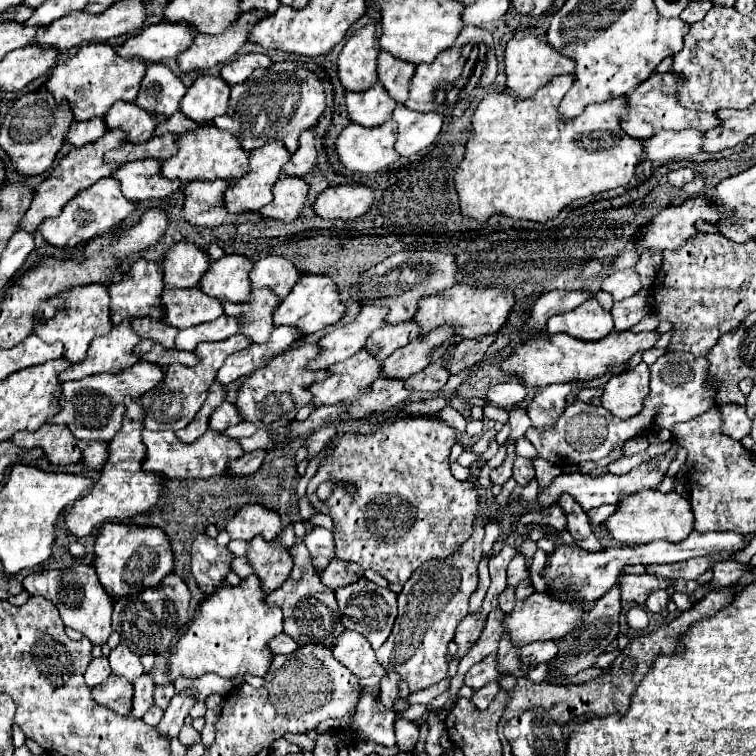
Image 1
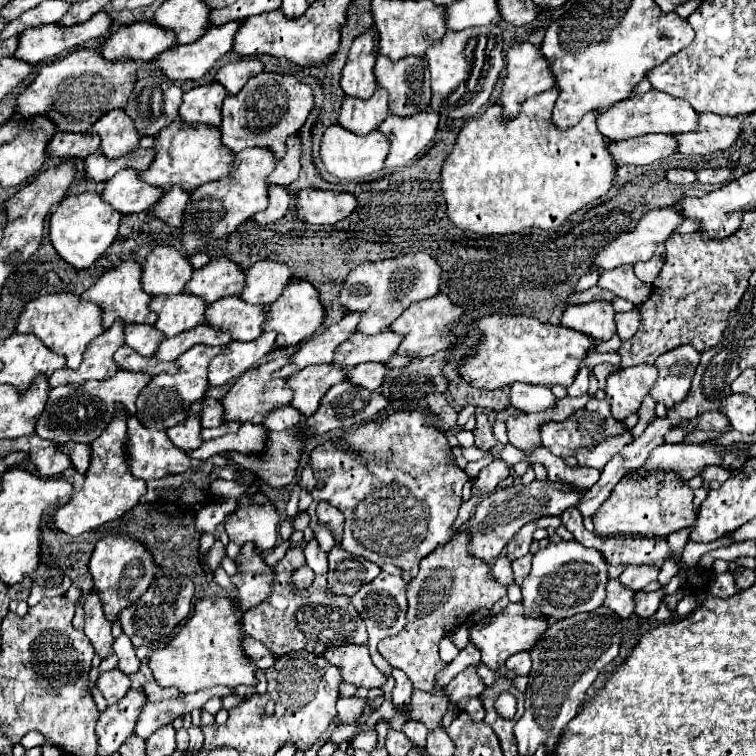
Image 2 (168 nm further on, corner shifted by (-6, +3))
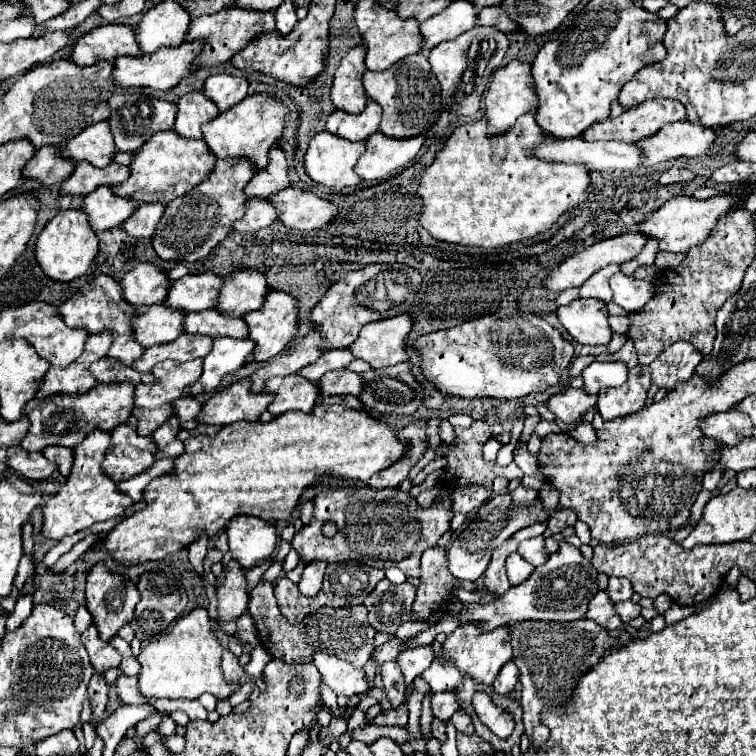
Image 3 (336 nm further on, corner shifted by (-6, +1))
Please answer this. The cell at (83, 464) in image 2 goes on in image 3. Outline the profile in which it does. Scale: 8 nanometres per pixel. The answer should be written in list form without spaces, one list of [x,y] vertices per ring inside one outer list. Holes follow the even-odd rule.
[[[54,445],[54,447],[46,447],[46,449],[42,451],[42,455],[58,467],[60,475],[66,477],[66,475],[70,473],[70,461],[72,461],[70,447],[56,447],[56,445]]]

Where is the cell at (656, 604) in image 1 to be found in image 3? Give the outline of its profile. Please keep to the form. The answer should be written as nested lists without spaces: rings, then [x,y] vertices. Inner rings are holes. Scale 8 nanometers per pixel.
[[[626,601],[626,603],[618,603],[616,605],[616,615],[620,615],[620,619],[624,621],[624,623],[628,623],[630,619],[634,619],[634,617],[638,617],[640,615],[640,605],[638,603],[632,603],[632,601]]]

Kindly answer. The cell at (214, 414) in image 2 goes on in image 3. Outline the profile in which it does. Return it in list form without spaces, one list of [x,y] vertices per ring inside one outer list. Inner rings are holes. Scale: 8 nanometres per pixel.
[[[176,399],[174,403],[172,403],[172,413],[178,417],[178,421],[180,421],[180,425],[182,425],[182,429],[188,429],[188,431],[192,431],[192,429],[196,429],[196,415],[200,413],[200,403],[196,401],[196,399]]]

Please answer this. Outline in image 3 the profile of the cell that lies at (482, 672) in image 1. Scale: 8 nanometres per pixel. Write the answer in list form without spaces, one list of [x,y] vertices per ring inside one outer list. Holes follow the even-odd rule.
[[[452,691],[434,693],[430,703],[432,703],[432,715],[442,721],[448,721],[458,711],[458,703],[456,703],[456,697]]]

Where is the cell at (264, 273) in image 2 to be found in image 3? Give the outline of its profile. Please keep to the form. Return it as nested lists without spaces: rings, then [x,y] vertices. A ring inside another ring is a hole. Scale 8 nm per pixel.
[[[244,269],[230,273],[224,277],[216,309],[230,317],[242,317],[244,313],[258,309],[268,291],[266,277],[262,277],[258,271]]]

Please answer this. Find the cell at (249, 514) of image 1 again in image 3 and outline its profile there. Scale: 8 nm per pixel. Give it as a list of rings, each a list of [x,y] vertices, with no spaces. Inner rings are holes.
[[[242,515],[234,517],[226,527],[230,539],[230,553],[240,563],[242,569],[250,569],[258,565],[258,561],[266,561],[276,549],[276,527],[252,517]]]

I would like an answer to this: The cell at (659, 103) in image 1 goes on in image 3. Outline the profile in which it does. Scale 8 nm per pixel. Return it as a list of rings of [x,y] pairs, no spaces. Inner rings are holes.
[[[650,99],[636,109],[624,111],[616,119],[606,119],[598,125],[592,125],[582,133],[586,141],[626,141],[634,143],[640,137],[650,137],[658,133],[666,123],[684,119],[684,105],[674,99]]]

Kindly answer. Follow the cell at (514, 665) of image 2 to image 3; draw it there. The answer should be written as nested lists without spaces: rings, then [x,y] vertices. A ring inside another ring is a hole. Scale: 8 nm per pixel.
[[[508,661],[508,663],[500,669],[500,673],[498,673],[496,681],[494,681],[494,691],[496,691],[498,695],[506,695],[506,693],[510,693],[510,691],[514,689],[516,683],[518,683],[518,667],[516,667],[512,661]]]

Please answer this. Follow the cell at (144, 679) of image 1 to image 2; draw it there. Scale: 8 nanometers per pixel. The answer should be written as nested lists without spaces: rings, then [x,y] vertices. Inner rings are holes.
[[[130,689],[122,703],[116,703],[116,711],[108,707],[100,713],[96,735],[98,755],[112,755],[134,733],[142,707],[146,705],[146,693],[142,689]]]

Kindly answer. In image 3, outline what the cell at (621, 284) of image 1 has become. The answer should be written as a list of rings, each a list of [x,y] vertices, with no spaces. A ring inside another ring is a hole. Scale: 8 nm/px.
[[[608,265],[604,269],[600,269],[598,273],[594,273],[582,287],[580,287],[580,297],[594,297],[598,301],[610,303],[612,301],[612,289],[608,285],[610,277],[620,271],[618,265]]]

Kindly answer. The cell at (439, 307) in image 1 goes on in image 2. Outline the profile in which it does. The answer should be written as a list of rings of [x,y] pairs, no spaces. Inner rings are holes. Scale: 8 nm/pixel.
[[[438,293],[430,299],[412,303],[390,327],[394,333],[406,335],[406,339],[402,341],[402,347],[398,347],[398,353],[408,353],[414,357],[426,357],[426,355],[434,355],[436,351],[444,351],[444,349],[454,347],[458,341],[462,341],[462,337],[458,337],[452,331],[452,325],[460,323],[464,313],[466,313],[466,309],[462,305],[454,305],[452,299],[444,293]]]

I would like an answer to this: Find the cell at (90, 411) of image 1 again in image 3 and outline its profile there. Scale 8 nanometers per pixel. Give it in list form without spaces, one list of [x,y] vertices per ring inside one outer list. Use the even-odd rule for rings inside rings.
[[[118,383],[118,385],[94,385],[88,393],[82,395],[54,395],[46,399],[32,399],[24,405],[22,415],[30,419],[30,429],[26,437],[22,439],[20,447],[26,451],[42,451],[48,445],[64,445],[74,447],[86,433],[94,429],[112,431],[122,421],[130,417],[132,399],[134,397],[134,385],[130,383]]]

